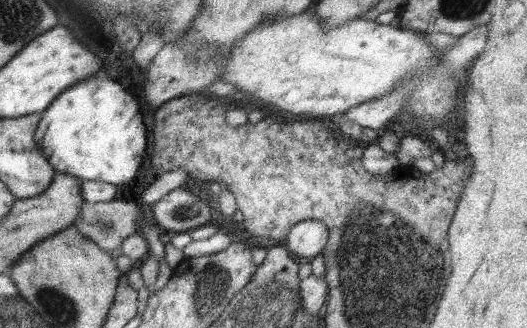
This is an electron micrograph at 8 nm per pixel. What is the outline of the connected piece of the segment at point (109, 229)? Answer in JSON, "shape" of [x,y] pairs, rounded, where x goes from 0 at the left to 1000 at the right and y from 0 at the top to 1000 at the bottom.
{"shape":[[[260,610],[159,619],[140,692],[156,720],[165,720],[194,762],[209,771],[230,750],[241,720],[260,707],[260,695],[273,677],[277,634]]]}

